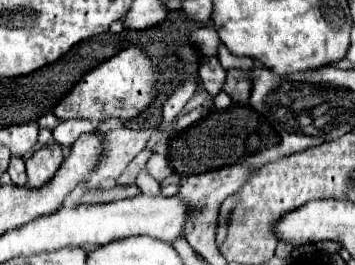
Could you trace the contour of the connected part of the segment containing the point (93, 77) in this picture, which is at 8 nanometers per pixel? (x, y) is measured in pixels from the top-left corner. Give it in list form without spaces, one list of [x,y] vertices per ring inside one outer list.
[[[128,47],[108,61],[100,63],[92,71],[88,71],[70,91],[68,95],[56,105],[54,115],[58,119],[88,119],[88,121],[104,121],[110,117],[118,117],[128,121],[130,117],[136,117],[140,111],[144,111],[156,91],[156,77],[158,69],[150,63],[148,55],[140,47]]]

